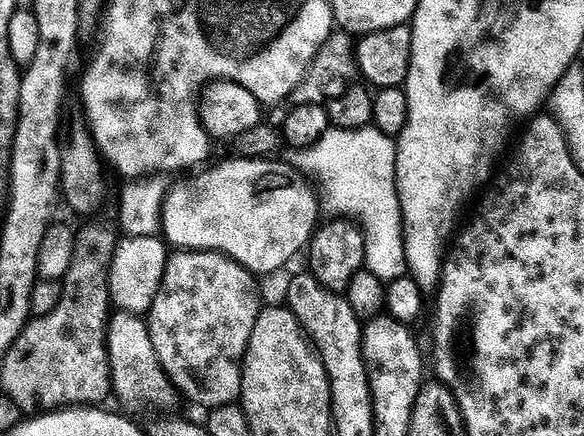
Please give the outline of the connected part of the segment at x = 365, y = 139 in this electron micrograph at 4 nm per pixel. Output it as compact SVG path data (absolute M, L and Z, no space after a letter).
M370 125L361 131L339 131L331 129L311 148L301 150L297 149L292 152L293 160L291 166L293 170L300 171L302 175L308 177L314 184L321 183L321 191L319 187L319 203L322 208L325 207L330 211L330 216L340 217L342 220L350 220L360 228L365 236L365 264L364 266L371 273L375 273L375 277L379 277L386 285L395 282L397 279L404 279L407 275L407 264L405 262L405 232L401 221L401 202L397 196L397 144L390 136L385 135L376 127Z

